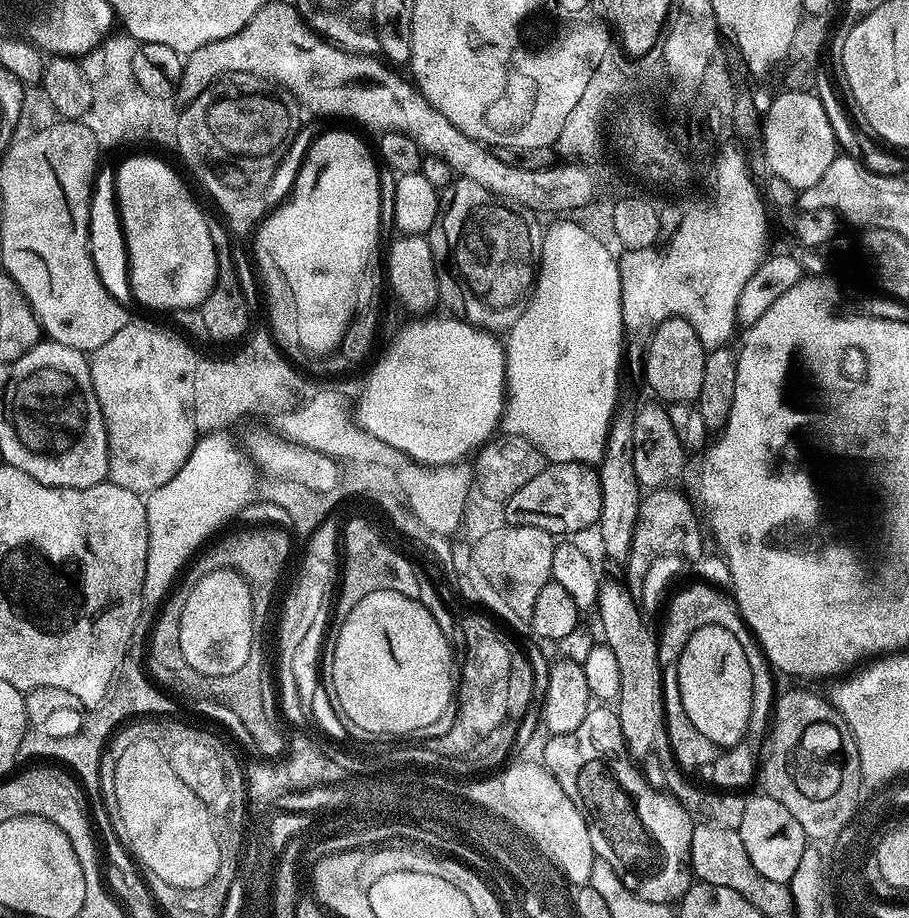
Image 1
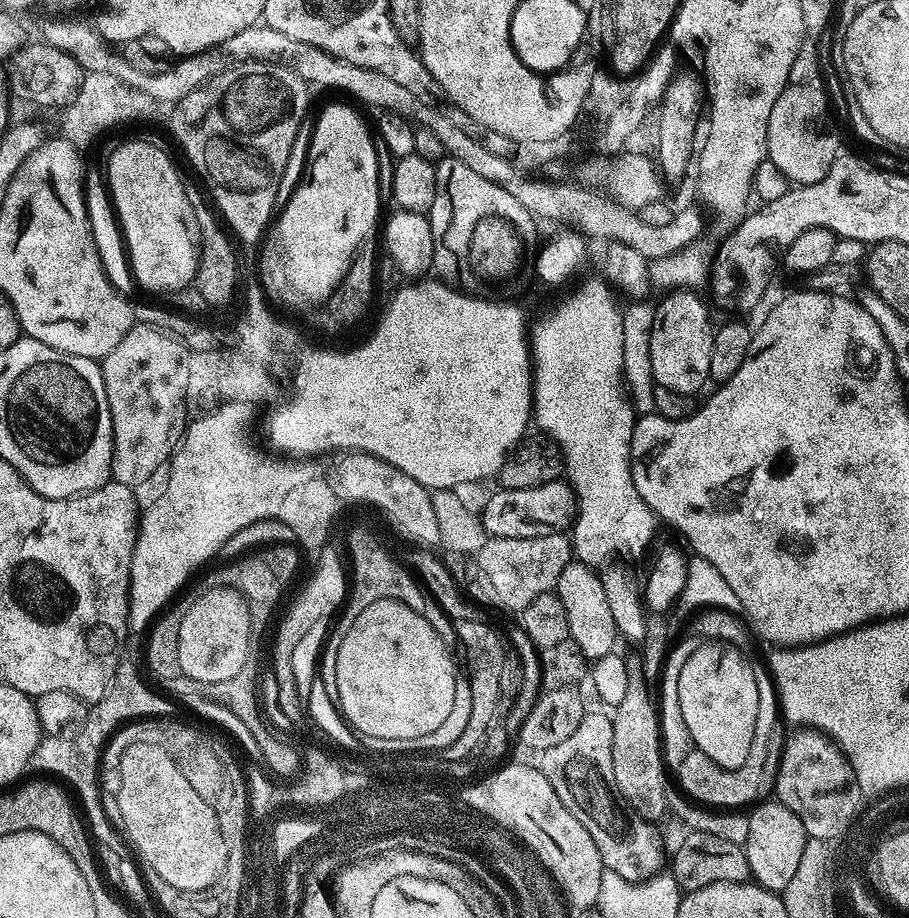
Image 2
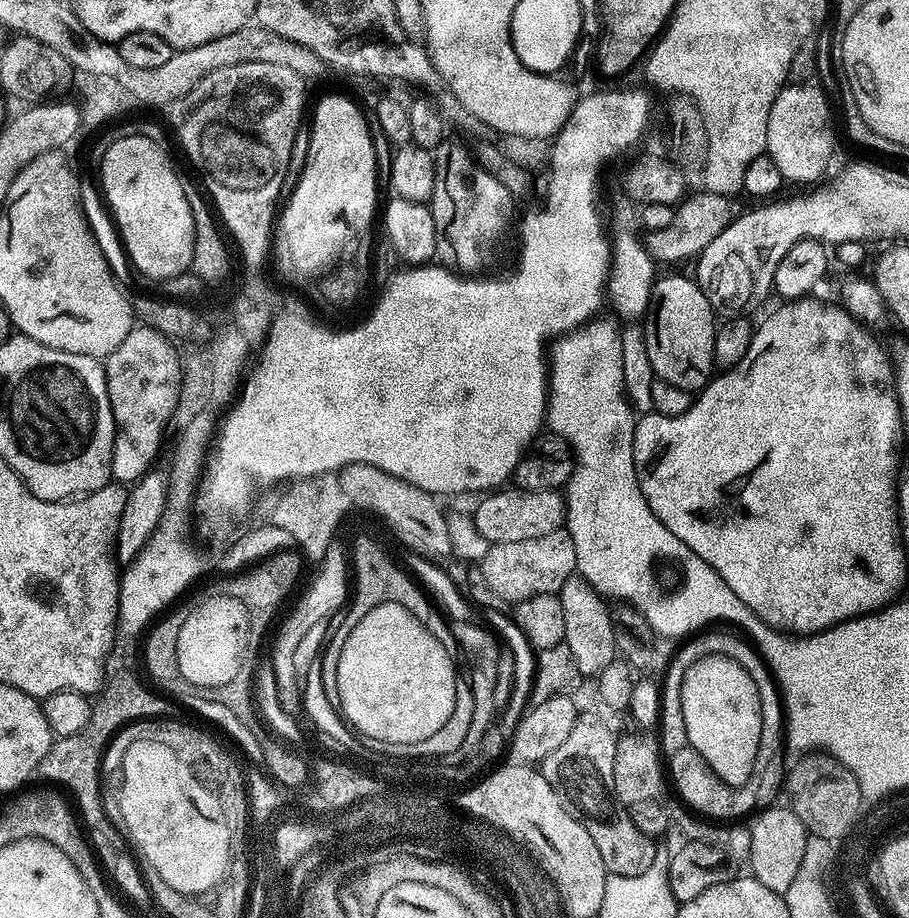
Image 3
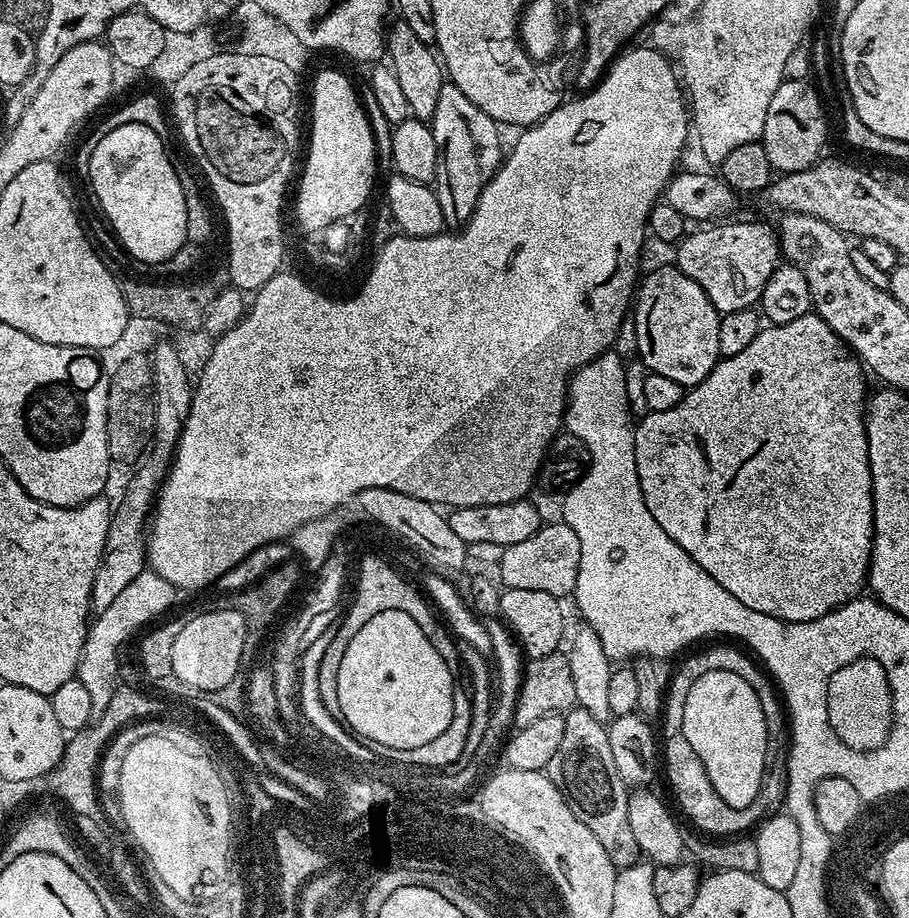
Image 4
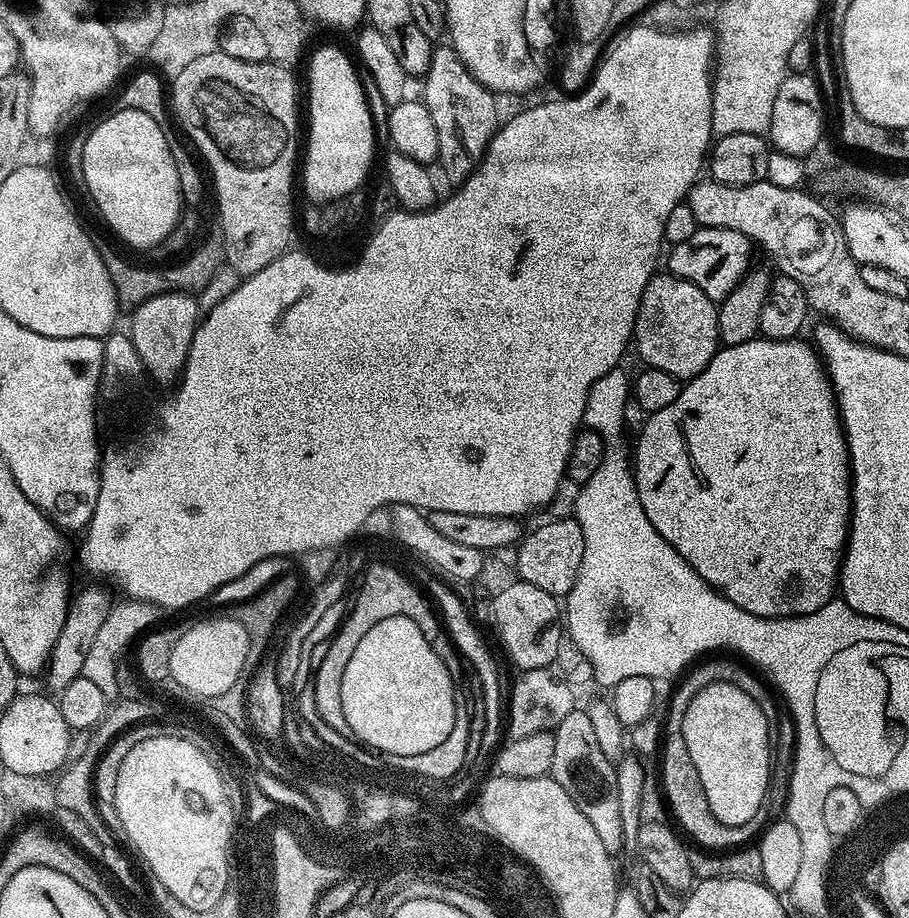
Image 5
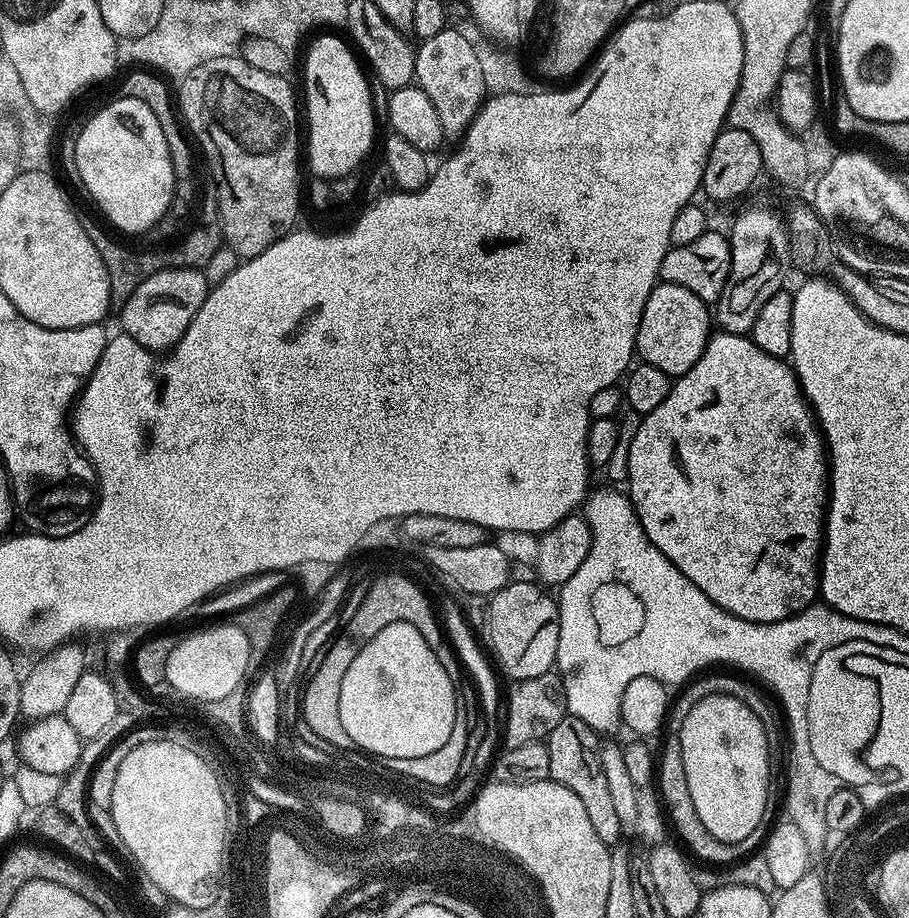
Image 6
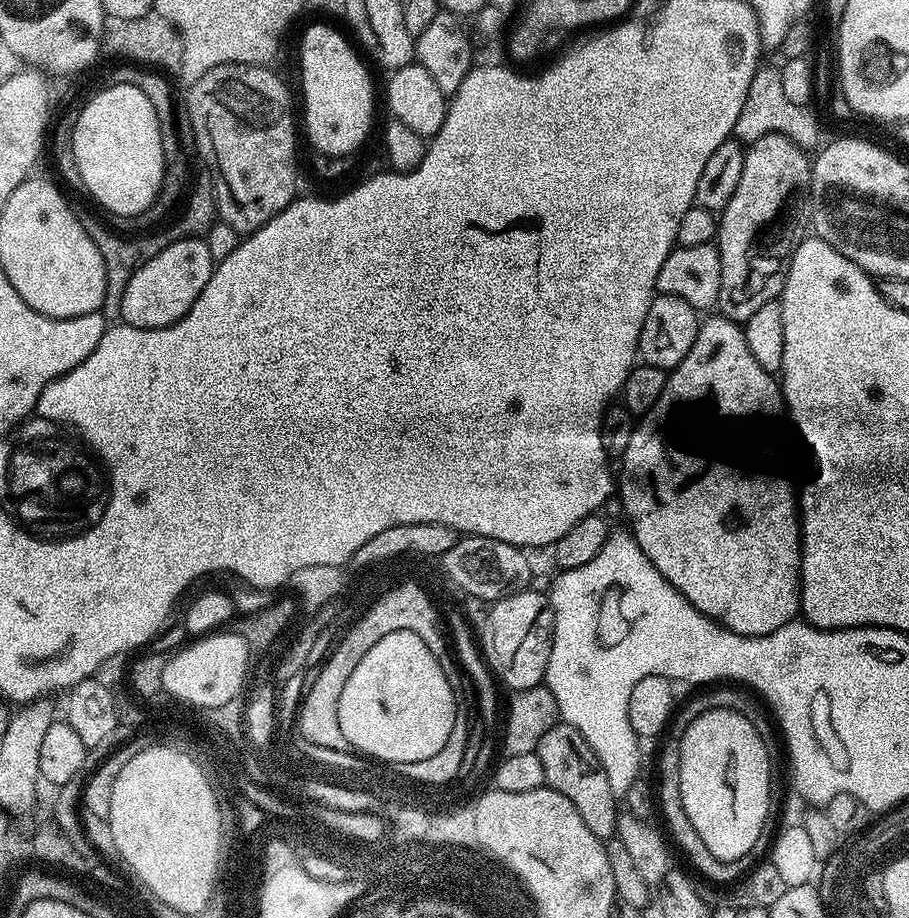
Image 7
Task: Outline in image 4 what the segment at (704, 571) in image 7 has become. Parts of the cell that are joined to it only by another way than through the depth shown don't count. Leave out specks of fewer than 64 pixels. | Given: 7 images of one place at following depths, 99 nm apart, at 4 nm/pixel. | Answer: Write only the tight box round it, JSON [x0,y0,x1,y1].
[634,314,873,624]

